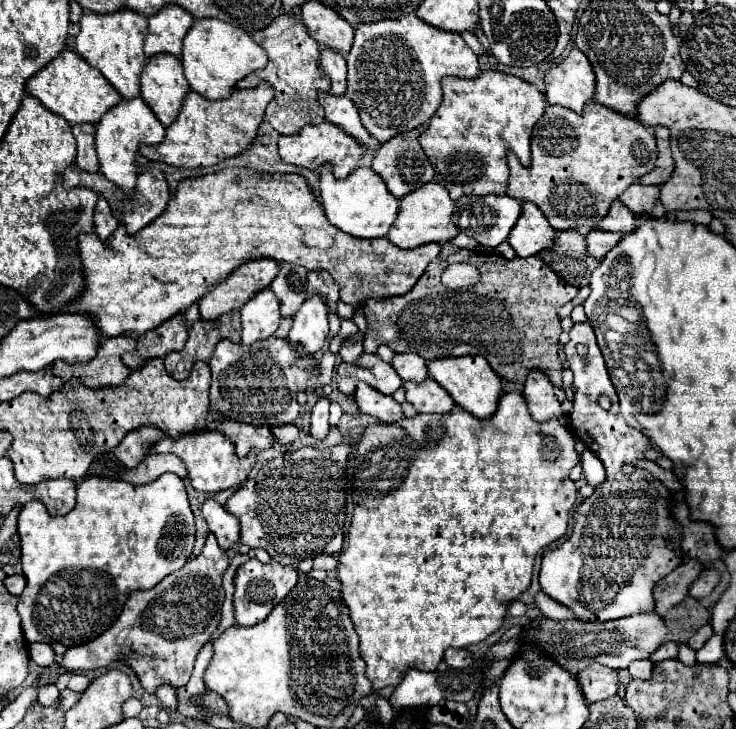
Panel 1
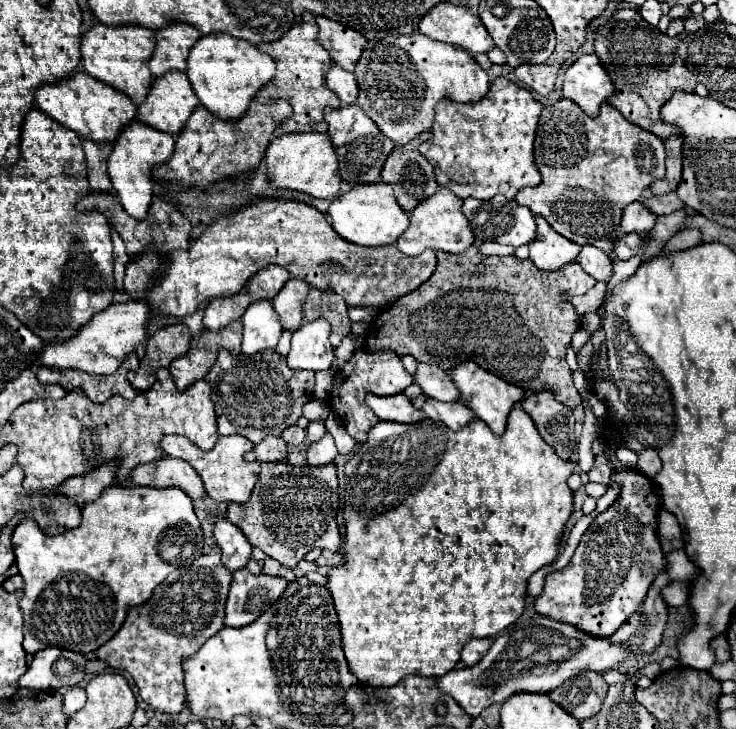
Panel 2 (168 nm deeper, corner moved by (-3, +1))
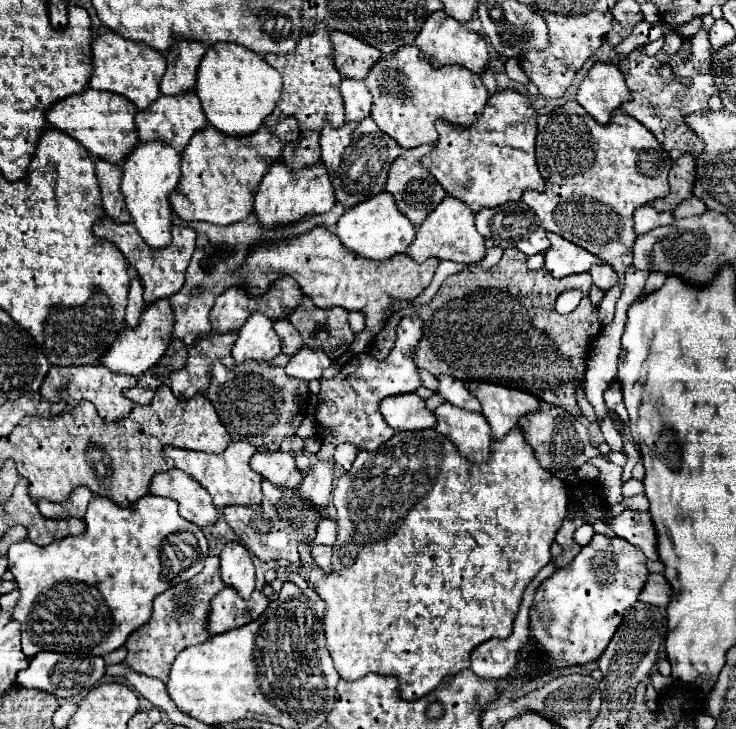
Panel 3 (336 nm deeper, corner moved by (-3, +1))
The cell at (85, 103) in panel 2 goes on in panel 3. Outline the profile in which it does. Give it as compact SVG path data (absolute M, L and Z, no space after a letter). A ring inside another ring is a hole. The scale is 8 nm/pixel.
M86 88L82 94L74 94L58 100L46 112L46 120L50 126L66 132L74 140L78 140L92 156L108 160L112 164L120 164L126 158L126 152L138 144L138 134L134 130L134 114L136 106L124 96L116 96L114 92L96 92Z

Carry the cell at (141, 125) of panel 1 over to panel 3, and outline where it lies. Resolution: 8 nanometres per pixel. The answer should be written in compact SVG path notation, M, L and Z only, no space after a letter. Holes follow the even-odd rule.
M160 140L140 142L122 162L122 194L144 242L152 248L164 248L170 244L170 226L172 226L172 210L168 202L168 194L178 186L180 180L180 152L176 152L170 144L162 144Z

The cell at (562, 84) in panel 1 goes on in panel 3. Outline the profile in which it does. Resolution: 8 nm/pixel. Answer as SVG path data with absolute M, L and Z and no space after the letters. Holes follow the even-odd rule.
M596 62L578 86L576 102L600 124L608 124L612 112L632 98L624 74L616 64Z

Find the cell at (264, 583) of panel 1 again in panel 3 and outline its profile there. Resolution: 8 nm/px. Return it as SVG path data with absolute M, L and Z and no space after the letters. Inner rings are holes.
M224 588L214 596L208 614L208 630L210 634L222 634L232 628L240 628L248 622L254 622L270 604L270 598L256 590L248 600L236 596L232 588Z

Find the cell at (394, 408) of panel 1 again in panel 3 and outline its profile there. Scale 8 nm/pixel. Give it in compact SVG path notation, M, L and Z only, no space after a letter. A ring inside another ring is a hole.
M414 392L384 398L380 402L380 414L394 430L424 430L436 424L434 414Z

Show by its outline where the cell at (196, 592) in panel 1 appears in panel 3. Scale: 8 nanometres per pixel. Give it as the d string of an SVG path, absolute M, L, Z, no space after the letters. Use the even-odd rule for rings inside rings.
M208 556L200 574L196 574L188 582L180 582L168 588L168 592L162 592L162 596L156 596L150 620L144 626L140 626L136 632L132 632L132 636L128 636L124 644L128 650L124 664L132 668L134 672L140 672L144 676L154 676L162 682L168 682L168 672L170 672L174 658L184 648L206 642L210 638L208 624L206 624L210 600L224 586L226 586L224 580L220 580L220 558Z

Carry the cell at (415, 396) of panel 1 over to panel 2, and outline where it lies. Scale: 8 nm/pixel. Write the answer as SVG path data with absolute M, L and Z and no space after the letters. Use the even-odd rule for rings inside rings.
M432 398L424 402L422 412L426 414L426 418L432 418L432 420L446 424L450 430L460 430L464 424L468 424L470 420L476 418L476 412L472 412L470 408L466 408L460 402L448 404L448 402L432 400Z

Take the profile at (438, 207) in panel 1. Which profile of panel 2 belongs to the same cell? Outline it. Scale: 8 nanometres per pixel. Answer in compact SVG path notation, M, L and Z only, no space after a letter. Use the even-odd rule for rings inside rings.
M440 188L440 192L432 196L432 200L420 204L416 212L410 212L410 228L404 232L404 236L400 236L396 248L408 256L418 256L428 248L436 252L442 250L450 254L462 254L474 244L474 240L476 238L468 224L468 218L462 214L462 200L456 194L448 192L448 188Z

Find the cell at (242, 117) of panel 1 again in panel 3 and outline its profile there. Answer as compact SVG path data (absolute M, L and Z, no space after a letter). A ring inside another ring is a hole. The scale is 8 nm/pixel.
M280 118L278 124L262 124L254 134L228 136L212 126L196 132L182 152L182 178L170 196L174 212L182 220L204 220L212 224L232 224L244 220L254 208L254 194L272 160L282 156L286 142L298 140L294 118Z

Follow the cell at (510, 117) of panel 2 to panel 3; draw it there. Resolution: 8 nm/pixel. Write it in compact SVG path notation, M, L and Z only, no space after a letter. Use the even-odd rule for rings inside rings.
M498 90L488 98L480 120L468 128L436 120L440 138L434 150L422 158L422 166L434 174L450 196L466 202L474 212L520 200L524 190L542 192L544 180L534 158L536 118L538 112L528 96L516 90Z

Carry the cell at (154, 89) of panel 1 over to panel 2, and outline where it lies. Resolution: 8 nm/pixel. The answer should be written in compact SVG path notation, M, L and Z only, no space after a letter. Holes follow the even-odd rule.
M168 72L164 74L162 78L156 78L146 100L140 104L138 108L138 120L142 124L148 124L150 128L156 128L160 132L166 132L166 134L172 134L172 136L178 136L180 130L186 126L188 118L192 116L192 112L200 106L194 90L192 90L192 84L190 80L186 78L184 72Z

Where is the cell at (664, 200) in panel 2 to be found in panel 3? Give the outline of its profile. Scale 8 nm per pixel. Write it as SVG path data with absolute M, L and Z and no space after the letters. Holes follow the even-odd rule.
M692 196L690 200L684 200L684 204L676 206L676 208L672 210L672 216L674 216L674 220L678 220L678 218L686 218L686 216L692 216L692 214L700 214L700 212L704 212L704 210L706 210L704 202Z

